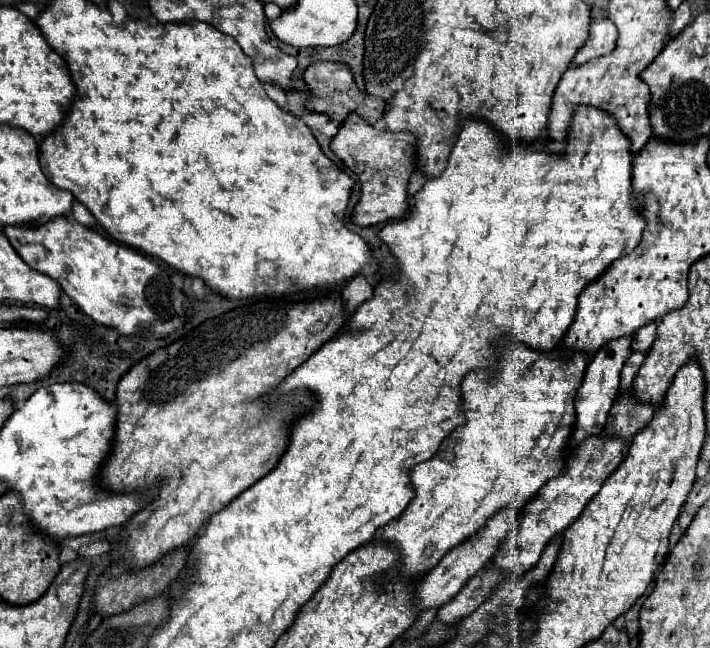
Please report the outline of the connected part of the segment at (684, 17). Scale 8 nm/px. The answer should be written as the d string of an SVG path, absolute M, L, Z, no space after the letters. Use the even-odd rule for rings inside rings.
M683 2L683 4L677 8L677 12L675 12L675 22L671 24L671 38L675 38L687 24L691 24L691 20L693 20L691 8L689 8L687 2Z

